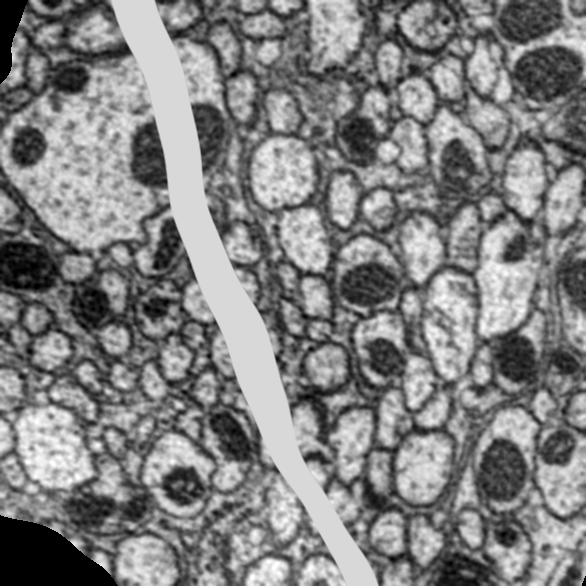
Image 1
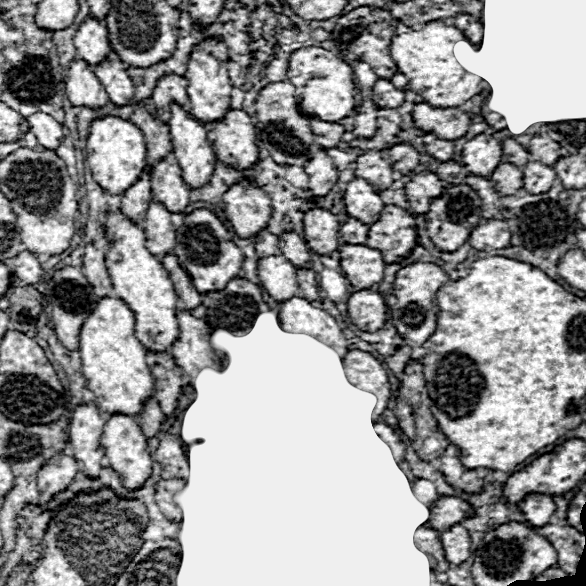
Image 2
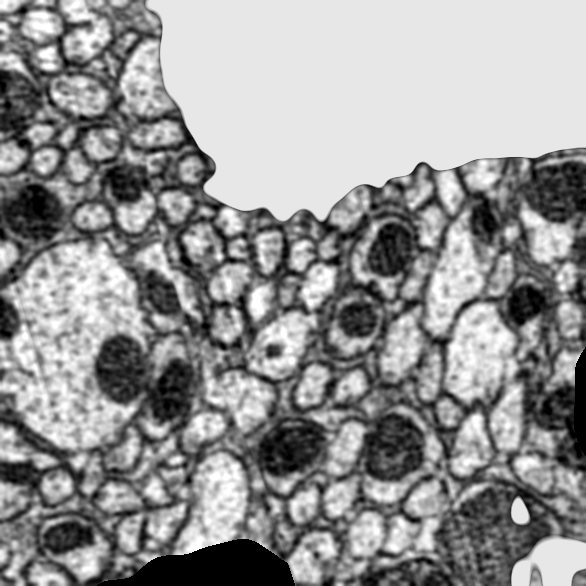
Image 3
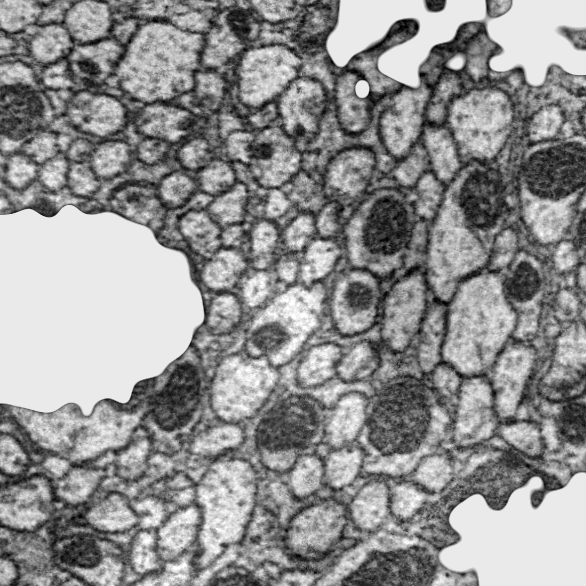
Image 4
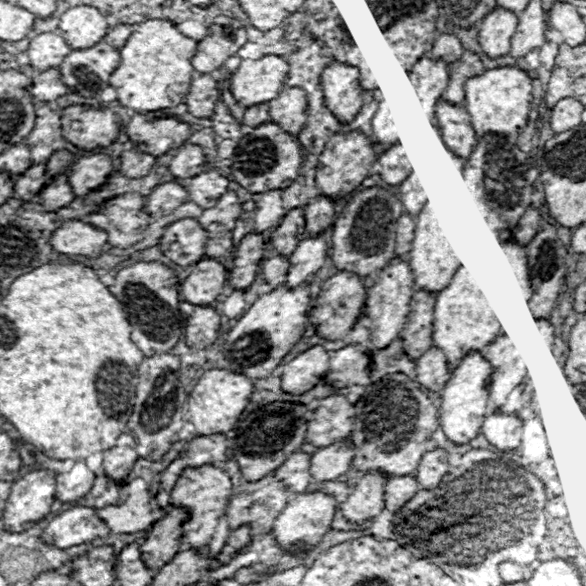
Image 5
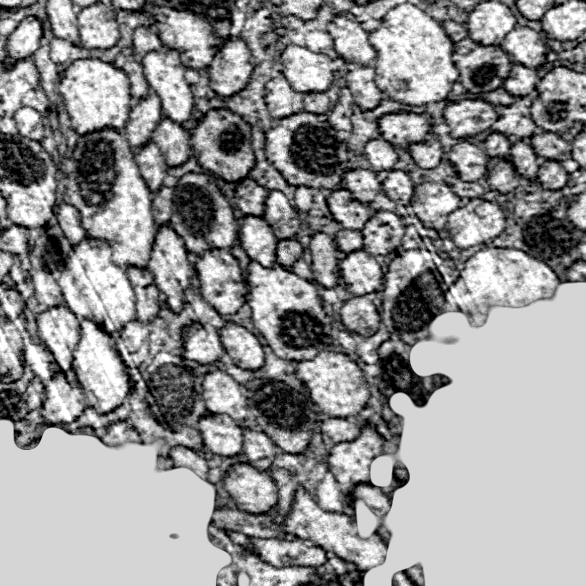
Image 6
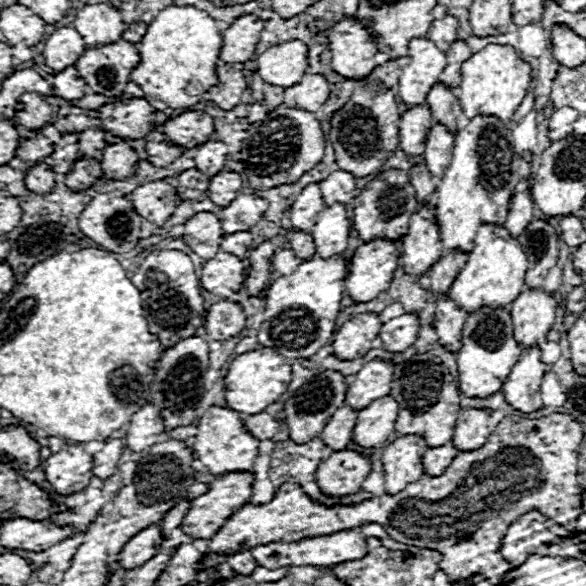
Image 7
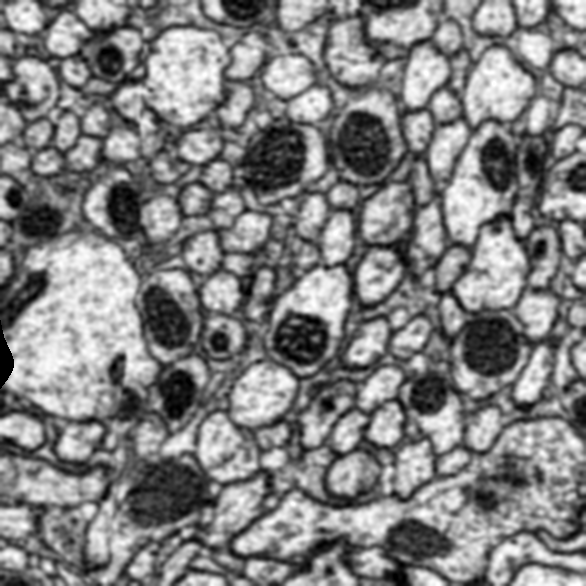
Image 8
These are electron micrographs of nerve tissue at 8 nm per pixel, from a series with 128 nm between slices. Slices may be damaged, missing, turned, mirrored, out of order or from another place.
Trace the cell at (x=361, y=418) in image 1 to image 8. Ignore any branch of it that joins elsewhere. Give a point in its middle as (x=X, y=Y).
(x=426, y=71)

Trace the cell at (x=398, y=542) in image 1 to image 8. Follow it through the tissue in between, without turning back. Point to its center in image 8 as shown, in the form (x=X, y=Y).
(x=495, y=17)

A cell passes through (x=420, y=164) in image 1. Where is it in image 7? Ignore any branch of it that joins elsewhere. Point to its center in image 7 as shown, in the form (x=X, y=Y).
(x=373, y=380)

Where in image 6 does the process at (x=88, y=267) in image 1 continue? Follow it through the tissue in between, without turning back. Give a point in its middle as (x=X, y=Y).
(x=481, y=221)

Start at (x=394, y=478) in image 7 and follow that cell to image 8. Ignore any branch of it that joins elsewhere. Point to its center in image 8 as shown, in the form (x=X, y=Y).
(x=414, y=464)

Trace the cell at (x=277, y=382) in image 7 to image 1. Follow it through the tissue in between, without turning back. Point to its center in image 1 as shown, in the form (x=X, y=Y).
(x=282, y=170)

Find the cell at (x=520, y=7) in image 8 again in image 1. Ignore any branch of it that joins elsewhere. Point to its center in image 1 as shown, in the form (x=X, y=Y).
(x=426, y=543)

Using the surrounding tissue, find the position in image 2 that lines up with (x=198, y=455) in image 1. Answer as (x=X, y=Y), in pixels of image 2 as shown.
(x=311, y=113)

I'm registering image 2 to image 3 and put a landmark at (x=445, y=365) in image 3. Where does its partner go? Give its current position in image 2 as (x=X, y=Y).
(x=145, y=351)

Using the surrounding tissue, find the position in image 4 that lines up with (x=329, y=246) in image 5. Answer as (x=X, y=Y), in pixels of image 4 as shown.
(x=345, y=237)

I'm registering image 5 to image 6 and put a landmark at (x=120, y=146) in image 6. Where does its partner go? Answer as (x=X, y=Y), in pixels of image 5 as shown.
(x=481, y=137)

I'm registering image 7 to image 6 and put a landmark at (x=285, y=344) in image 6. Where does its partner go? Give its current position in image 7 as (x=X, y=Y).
(x=300, y=344)

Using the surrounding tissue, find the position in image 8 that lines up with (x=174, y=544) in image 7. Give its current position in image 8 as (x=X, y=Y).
(x=173, y=561)

